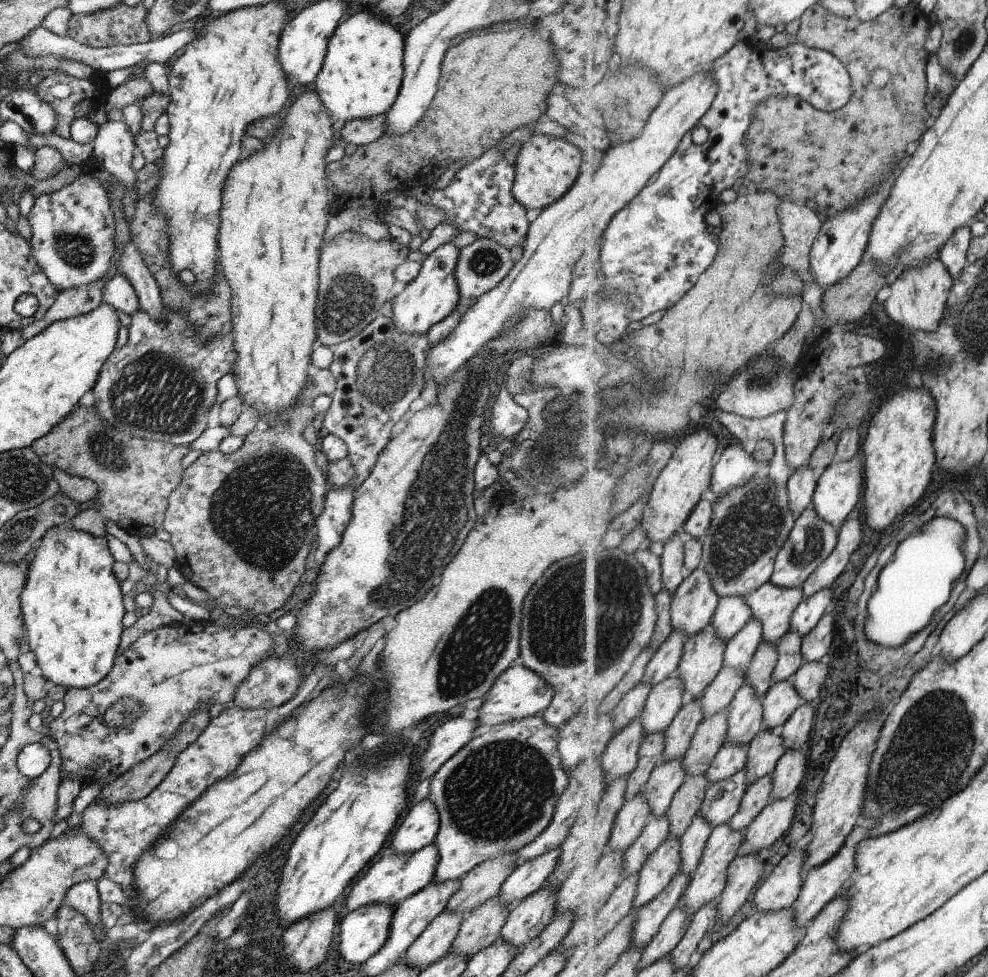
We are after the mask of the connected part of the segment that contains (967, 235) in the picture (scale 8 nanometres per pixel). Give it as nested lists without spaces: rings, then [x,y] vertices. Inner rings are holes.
[[[963,226],[955,232],[955,236],[945,244],[940,252],[940,258],[949,270],[953,280],[959,280],[970,265],[968,252],[972,242],[970,226]]]

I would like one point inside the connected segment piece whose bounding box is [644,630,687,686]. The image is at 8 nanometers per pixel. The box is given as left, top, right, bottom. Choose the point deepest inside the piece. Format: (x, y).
(664, 664)

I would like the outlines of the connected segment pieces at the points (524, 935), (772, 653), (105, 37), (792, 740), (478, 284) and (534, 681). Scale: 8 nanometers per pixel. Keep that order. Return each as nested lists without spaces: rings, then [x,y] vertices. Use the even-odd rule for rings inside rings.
[[[543,884],[533,894],[510,908],[505,924],[501,926],[501,942],[507,942],[519,953],[526,945],[541,934],[541,930],[552,922],[555,914],[555,892],[559,886]]]
[[[763,641],[753,656],[745,674],[746,684],[751,684],[759,698],[764,699],[774,684],[773,670],[779,660],[776,644]]]
[[[122,2],[113,7],[96,11],[89,15],[73,15],[68,21],[66,35],[78,44],[92,48],[113,47],[116,45],[133,45],[150,39],[149,32],[144,23],[146,12],[141,3],[134,7],[127,7]]]
[[[803,704],[780,730],[785,750],[808,749],[813,732],[817,704]]]
[[[487,238],[475,240],[472,244],[460,248],[455,268],[453,268],[455,286],[457,286],[457,292],[459,292],[457,304],[467,304],[469,298],[481,296],[481,294],[492,290],[503,280],[505,274],[513,266],[509,251],[503,246],[499,246],[497,242]]]
[[[516,661],[491,684],[489,691],[483,696],[483,702],[477,710],[477,726],[487,729],[493,725],[541,714],[551,701],[552,695],[551,686],[547,686],[543,678]]]

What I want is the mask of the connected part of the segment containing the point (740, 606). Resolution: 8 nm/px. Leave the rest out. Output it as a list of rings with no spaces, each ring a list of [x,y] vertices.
[[[727,596],[720,598],[720,604],[712,619],[715,634],[729,642],[736,636],[751,620],[753,612],[743,596]]]

